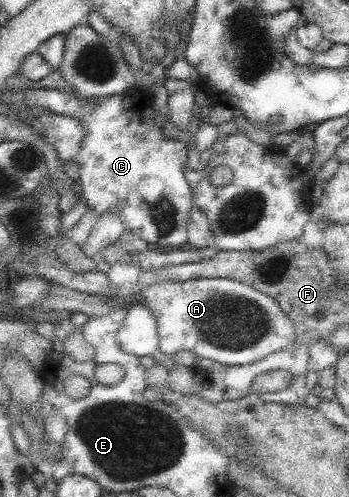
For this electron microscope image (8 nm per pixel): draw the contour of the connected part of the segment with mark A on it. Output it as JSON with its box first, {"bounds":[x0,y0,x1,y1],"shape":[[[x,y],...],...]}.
{"bounds":[137,278,296,367],"shape":[[[227,278],[155,280],[137,298],[156,318],[158,349],[171,358],[182,350],[227,367],[261,361],[296,341],[294,325],[270,295]]]}

